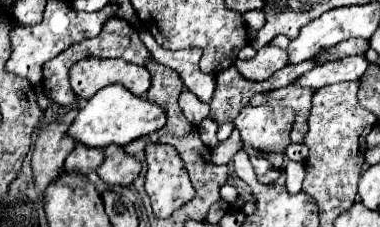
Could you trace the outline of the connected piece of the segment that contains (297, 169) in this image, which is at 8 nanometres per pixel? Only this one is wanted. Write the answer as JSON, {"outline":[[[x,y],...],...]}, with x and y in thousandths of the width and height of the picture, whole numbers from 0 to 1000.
{"outline":[[[761,709],[755,736],[750,736],[750,824],[766,859],[792,841],[797,789],[803,789],[803,736],[782,709]]]}

